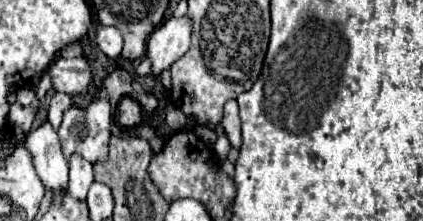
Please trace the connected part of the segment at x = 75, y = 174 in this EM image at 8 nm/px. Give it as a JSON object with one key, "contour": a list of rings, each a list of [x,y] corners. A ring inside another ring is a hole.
{"contour":[[[71,154],[67,158],[67,164],[69,164],[67,192],[77,200],[85,200],[87,190],[93,182],[93,166],[85,158],[81,158],[79,154]]]}

